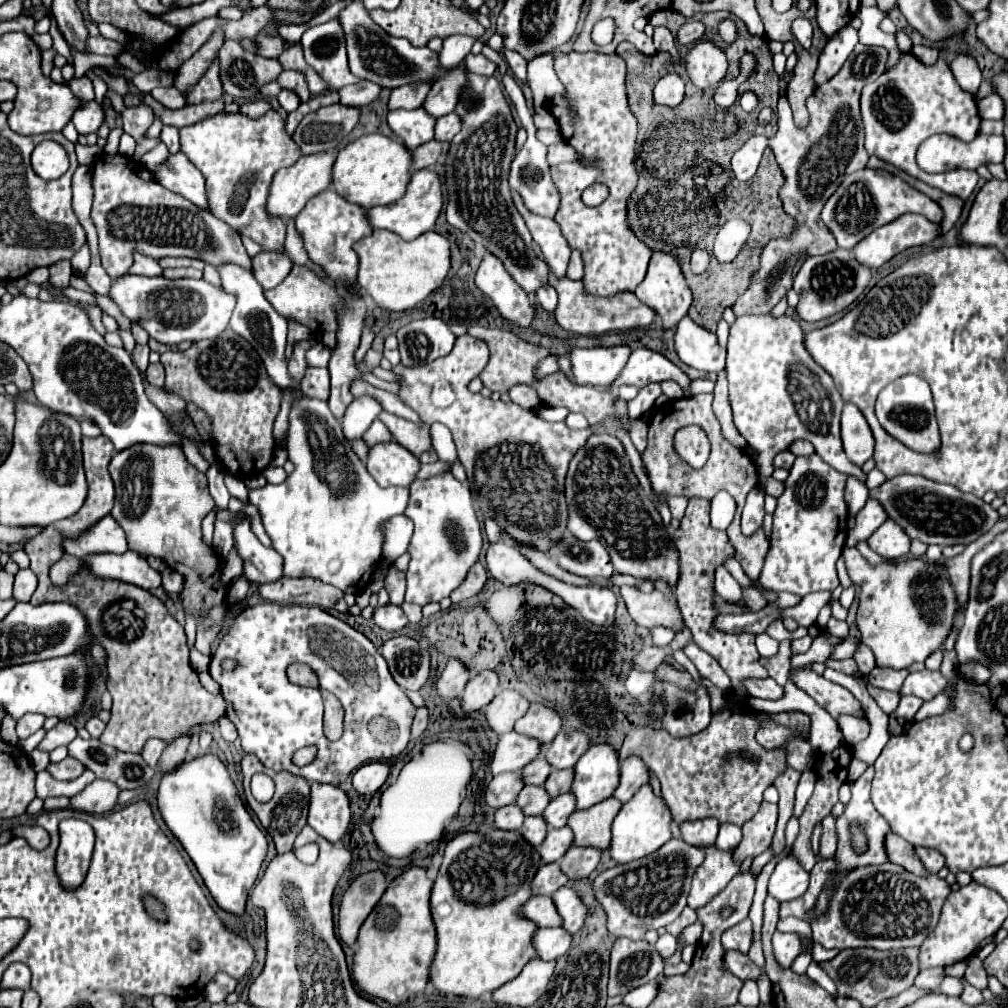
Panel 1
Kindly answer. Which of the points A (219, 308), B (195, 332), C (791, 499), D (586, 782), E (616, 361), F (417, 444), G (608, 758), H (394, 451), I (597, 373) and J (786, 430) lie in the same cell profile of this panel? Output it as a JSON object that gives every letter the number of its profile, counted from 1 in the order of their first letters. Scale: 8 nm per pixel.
{"A":1,"B":1,"C":2,"D":3,"E":4,"F":5,"G":3,"H":6,"I":4,"J":7}

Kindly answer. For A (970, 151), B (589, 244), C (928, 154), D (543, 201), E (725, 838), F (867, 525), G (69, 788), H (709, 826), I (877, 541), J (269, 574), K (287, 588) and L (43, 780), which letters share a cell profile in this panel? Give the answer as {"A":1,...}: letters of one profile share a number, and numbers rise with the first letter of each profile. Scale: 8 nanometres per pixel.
{"A":1,"B":2,"C":1,"D":3,"E":4,"F":5,"G":6,"H":7,"I":8,"J":9,"K":10,"L":6}

